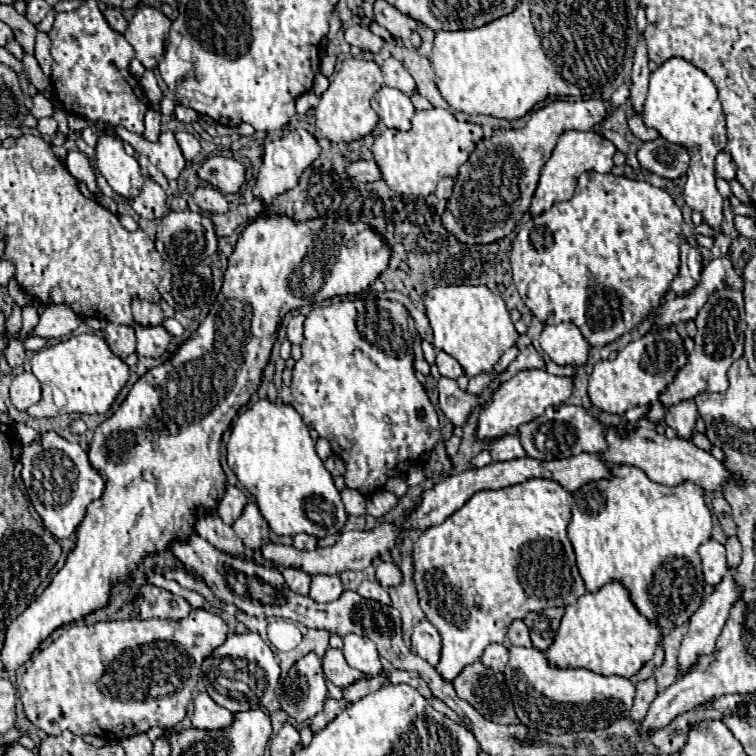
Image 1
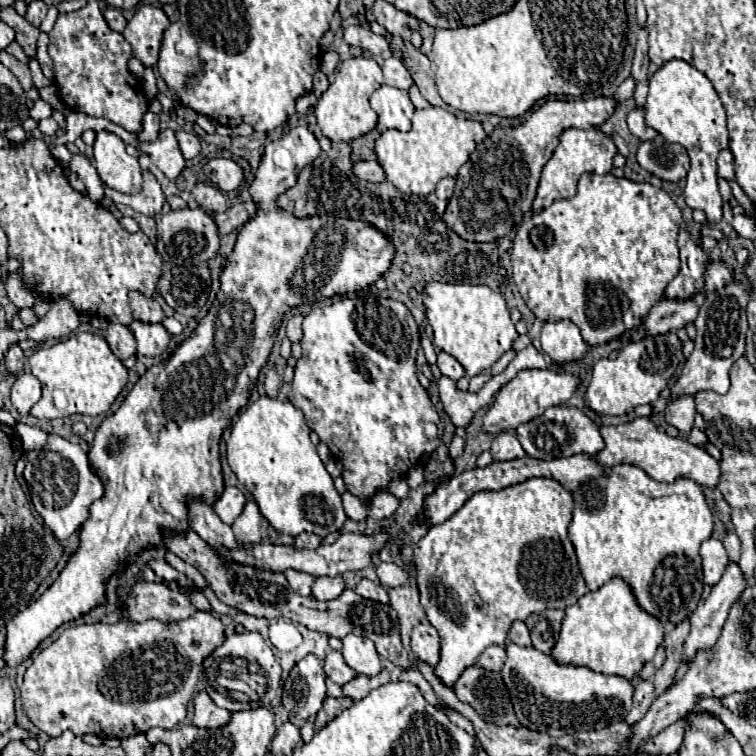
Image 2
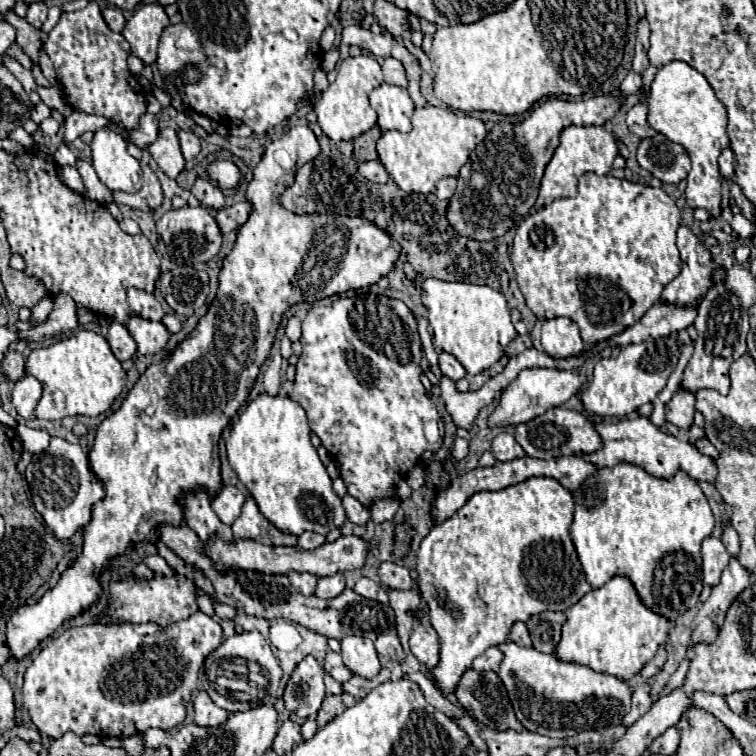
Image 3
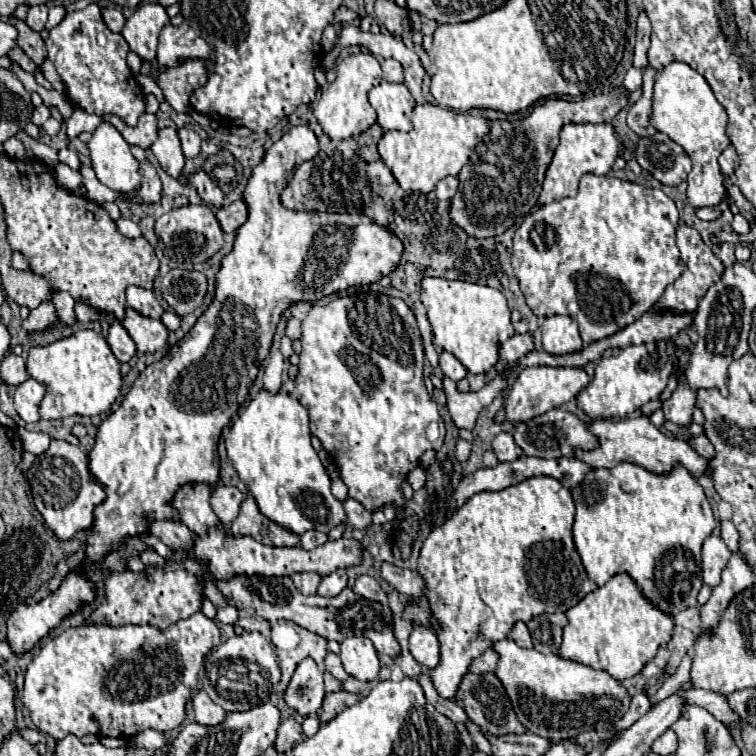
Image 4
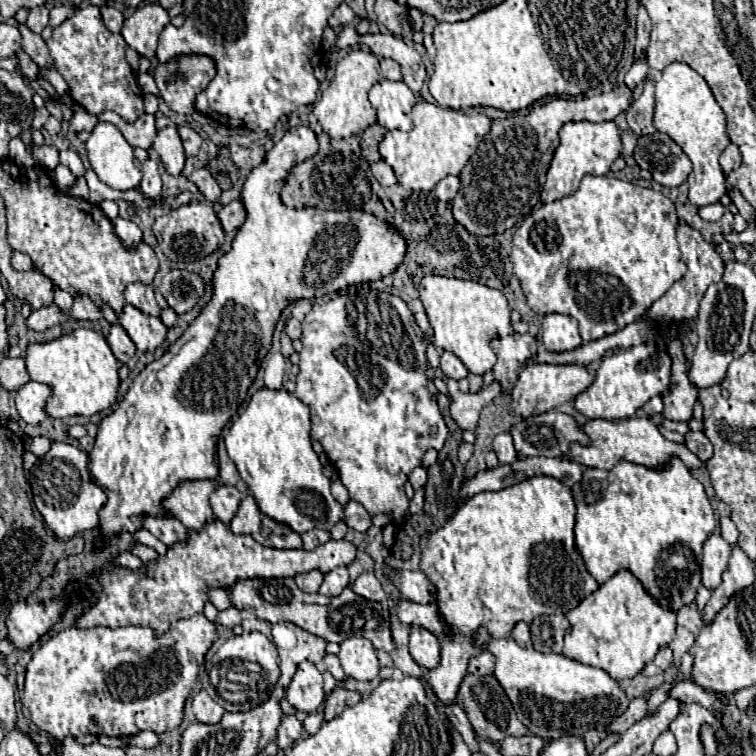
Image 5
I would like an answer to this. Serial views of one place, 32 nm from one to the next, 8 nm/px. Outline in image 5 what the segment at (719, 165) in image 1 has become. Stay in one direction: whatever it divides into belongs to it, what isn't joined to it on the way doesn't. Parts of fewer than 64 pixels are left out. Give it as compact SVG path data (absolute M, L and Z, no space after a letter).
M728 144L726 146L726 150L722 152L722 156L720 156L720 166L722 166L722 170L728 174L730 170L734 170L734 168L738 168L740 166L740 150L736 148L736 144Z

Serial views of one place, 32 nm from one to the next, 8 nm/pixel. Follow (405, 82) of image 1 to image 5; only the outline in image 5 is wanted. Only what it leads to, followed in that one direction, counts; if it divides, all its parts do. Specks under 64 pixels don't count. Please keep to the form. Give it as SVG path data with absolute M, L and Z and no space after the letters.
M380 58L380 68L382 68L382 76L388 80L402 80L400 74L400 64L392 58Z

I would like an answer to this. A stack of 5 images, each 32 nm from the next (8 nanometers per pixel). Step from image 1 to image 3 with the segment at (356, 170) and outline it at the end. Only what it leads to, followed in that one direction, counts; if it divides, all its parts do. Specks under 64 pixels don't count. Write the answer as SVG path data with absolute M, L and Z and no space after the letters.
M380 160L360 164L360 174L362 174L366 180L370 180L370 182L378 182L378 184L388 184L388 182L390 182L388 170L380 164Z

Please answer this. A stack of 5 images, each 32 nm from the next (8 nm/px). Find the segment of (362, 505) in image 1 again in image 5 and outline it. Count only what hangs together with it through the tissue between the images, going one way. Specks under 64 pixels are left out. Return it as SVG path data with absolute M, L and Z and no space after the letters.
M350 500L344 508L344 522L348 528L352 528L356 532L366 532L372 526L370 514L364 510L362 504L358 504L354 500Z

